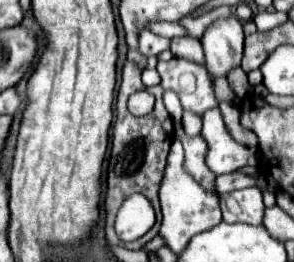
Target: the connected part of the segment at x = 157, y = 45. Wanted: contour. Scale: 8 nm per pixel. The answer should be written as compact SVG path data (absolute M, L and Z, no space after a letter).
M143 30L139 32L139 52L145 54L145 56L157 56L159 52L167 50L169 48L169 40L167 38L161 38L149 30Z

